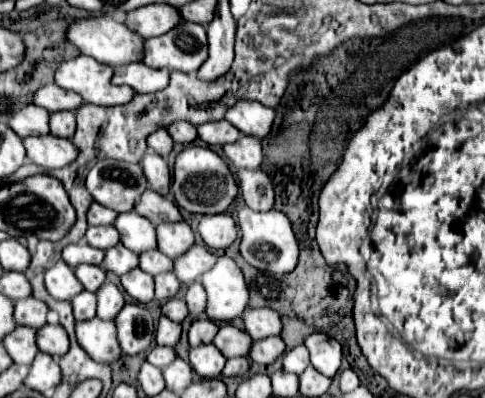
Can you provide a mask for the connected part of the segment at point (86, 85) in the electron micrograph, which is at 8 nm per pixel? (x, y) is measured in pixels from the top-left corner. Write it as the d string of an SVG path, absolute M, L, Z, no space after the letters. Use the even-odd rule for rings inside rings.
M77 55L57 65L55 83L63 89L75 91L83 97L85 103L93 105L123 105L131 101L131 95L135 91L127 85L113 85L111 75L111 67L87 55Z

